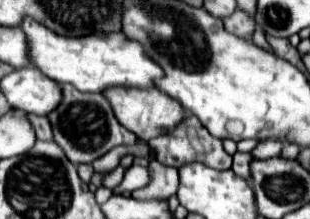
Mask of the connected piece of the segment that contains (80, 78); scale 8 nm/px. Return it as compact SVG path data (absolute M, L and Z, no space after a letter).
M23 17L21 29L27 35L27 57L33 67L37 67L49 79L55 79L61 85L73 85L85 93L101 93L107 87L155 87L153 81L163 75L161 67L153 63L141 45L125 39L123 33L107 33L107 35L83 35L83 37L65 37L49 31L35 19Z

